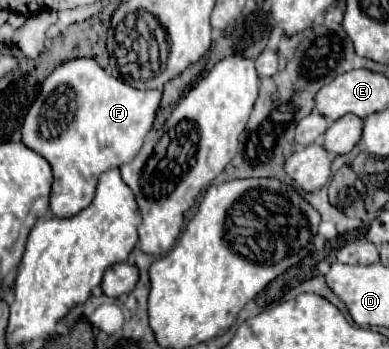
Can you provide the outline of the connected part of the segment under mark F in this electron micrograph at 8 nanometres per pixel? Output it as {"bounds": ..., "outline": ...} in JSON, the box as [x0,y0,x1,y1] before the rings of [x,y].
{"bounds":[21,58,161,216],"outline":[[[77,58],[57,66],[43,82],[41,94],[43,96],[37,96],[25,116],[21,142],[51,164],[53,186],[49,210],[53,212],[53,216],[75,216],[77,212],[81,212],[81,208],[87,208],[91,204],[99,174],[111,168],[119,168],[121,164],[133,160],[141,150],[147,132],[153,128],[161,90],[135,90],[129,84],[109,76],[93,58]]]}

